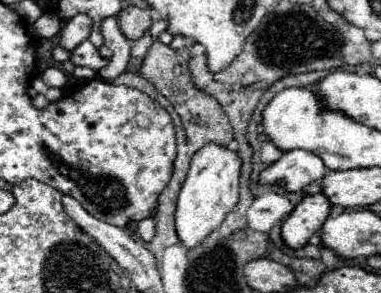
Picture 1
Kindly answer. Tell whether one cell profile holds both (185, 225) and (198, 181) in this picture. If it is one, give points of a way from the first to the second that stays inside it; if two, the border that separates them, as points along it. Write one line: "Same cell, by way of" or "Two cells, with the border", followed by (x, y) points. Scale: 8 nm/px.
Same cell, by way of (201, 211)

